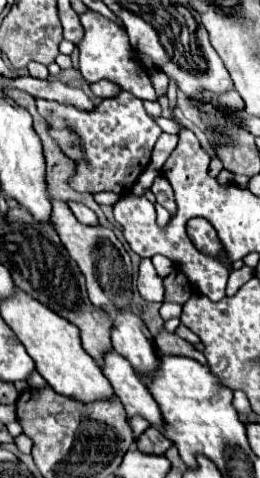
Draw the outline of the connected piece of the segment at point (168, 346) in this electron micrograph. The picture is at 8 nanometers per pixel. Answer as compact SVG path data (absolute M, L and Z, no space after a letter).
M166 328L160 330L158 336L154 336L154 346L158 350L158 354L166 354L166 356L190 356L200 364L206 364L206 358L202 352L194 350L194 346L190 346L188 342L182 342L182 338L178 338L172 332L166 332Z

